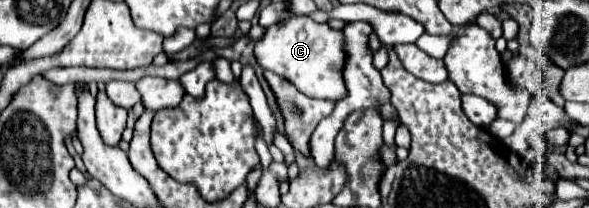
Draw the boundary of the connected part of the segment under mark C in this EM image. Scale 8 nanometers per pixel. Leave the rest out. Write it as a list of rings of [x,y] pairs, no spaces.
[[[293,16],[287,22],[265,28],[265,34],[255,44],[255,58],[261,68],[285,76],[307,96],[327,100],[345,98],[345,84],[341,76],[345,60],[343,36],[339,30],[333,30],[327,24],[317,24],[309,16]]]

